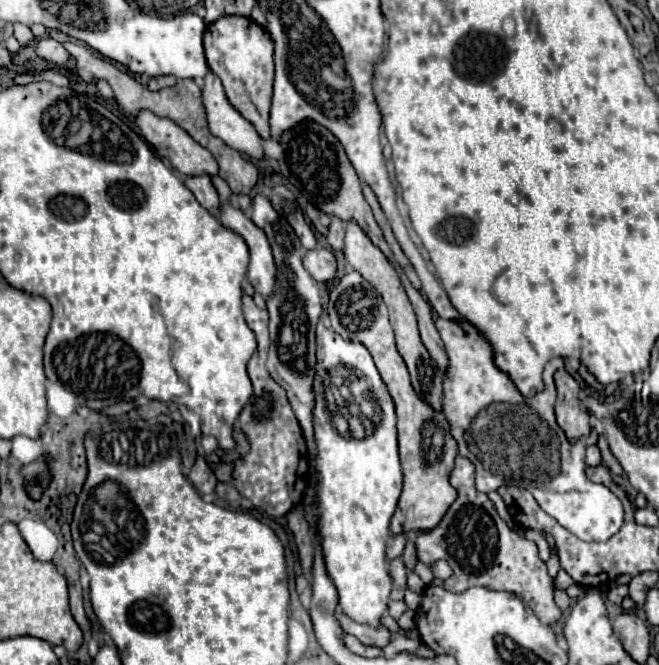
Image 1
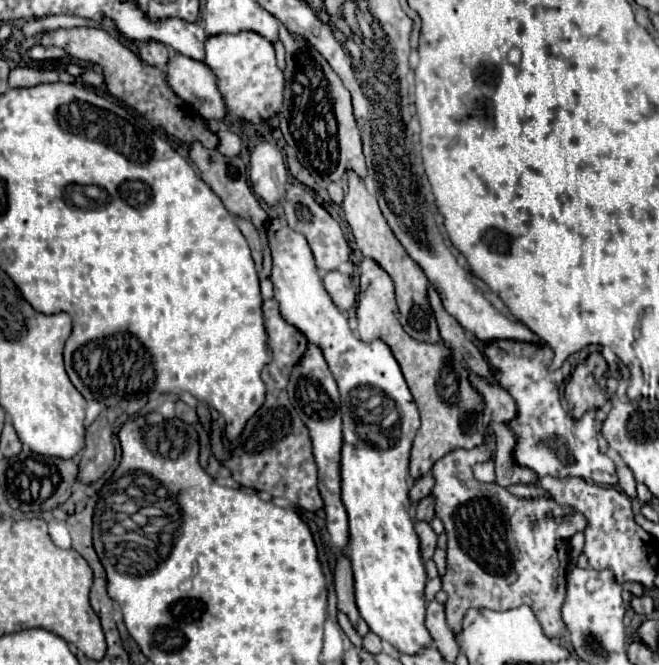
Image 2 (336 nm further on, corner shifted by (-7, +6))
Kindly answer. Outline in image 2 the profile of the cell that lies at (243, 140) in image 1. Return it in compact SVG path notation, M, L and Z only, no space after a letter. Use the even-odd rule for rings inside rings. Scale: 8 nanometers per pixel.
M175 54L167 62L167 80L173 92L191 104L203 118L221 120L225 116L225 102L215 84L215 76L205 62Z

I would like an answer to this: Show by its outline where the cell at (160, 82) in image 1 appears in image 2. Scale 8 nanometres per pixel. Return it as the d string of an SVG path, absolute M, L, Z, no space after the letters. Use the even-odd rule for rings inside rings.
M149 40L149 42L143 42L139 46L139 56L143 62L151 64L151 66L159 66L163 68L169 60L169 48L157 40Z

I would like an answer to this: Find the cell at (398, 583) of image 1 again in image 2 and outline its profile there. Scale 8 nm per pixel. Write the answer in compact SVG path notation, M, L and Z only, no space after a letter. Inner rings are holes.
M417 520L415 522L415 530L419 534L419 540L421 540L421 554L423 554L423 560L429 560L437 548L437 534L433 532L431 524L429 522L421 522Z

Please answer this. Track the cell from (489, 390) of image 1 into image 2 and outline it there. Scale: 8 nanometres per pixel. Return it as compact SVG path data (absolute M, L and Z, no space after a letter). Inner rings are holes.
M497 340L487 344L485 356L495 368L495 378L501 388L505 388L517 402L519 414L511 422L511 428L519 440L513 452L517 464L535 470L539 476L579 476L583 480L593 480L599 486L617 484L617 468L613 458L601 454L597 446L599 426L593 412L585 412L585 416L573 420L561 404L559 384L549 370L553 360L553 350L549 346Z

